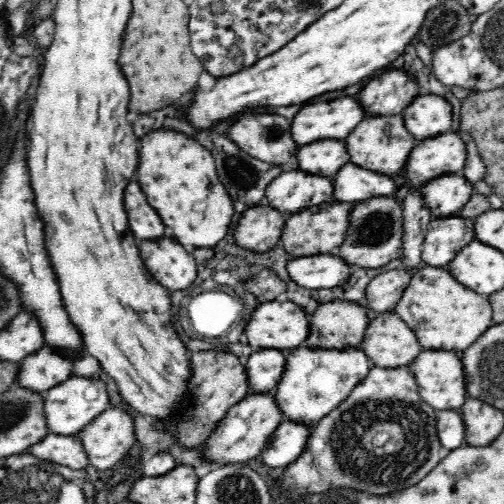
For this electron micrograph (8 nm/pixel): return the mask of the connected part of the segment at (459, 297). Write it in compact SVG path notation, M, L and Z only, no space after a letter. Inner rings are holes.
M422 266L411 276L411 282L394 308L426 350L461 353L492 325L492 307L488 298L459 284L445 268Z

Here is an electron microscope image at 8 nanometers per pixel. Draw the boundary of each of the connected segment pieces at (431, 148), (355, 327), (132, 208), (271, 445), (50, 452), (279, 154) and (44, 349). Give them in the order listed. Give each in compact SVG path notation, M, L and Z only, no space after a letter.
M442 133L414 146L412 158L404 174L397 174L399 185L404 188L424 186L443 175L459 174L466 162L466 146L457 133Z
M332 300L320 305L309 316L304 346L326 350L358 348L371 317L366 307L352 301Z
M130 182L124 192L124 209L127 213L128 228L136 241L163 236L164 224L160 216L148 206L146 196L136 182Z
M283 421L268 440L261 454L261 463L268 468L285 467L294 462L306 448L311 427L298 422Z
M48 433L40 442L26 450L28 455L80 470L88 466L88 459L82 449L82 443L74 435L62 436Z
M242 114L228 128L228 138L234 142L244 153L261 162L271 163L276 166L297 162L299 148L294 146L290 138L290 122L278 114Z
M44 345L21 360L14 386L43 394L69 378L72 363L72 359Z

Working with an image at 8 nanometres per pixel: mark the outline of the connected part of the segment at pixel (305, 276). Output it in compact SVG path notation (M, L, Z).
M332 253L291 258L286 269L289 280L306 289L341 286L352 270L348 263Z

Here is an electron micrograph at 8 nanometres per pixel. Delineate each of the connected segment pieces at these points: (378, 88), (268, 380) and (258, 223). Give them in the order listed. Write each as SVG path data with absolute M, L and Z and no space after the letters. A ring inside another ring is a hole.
M388 71L366 84L356 102L362 104L368 116L400 115L420 93L416 79L406 71Z
M276 349L251 351L244 360L249 394L274 392L286 366L286 355L287 352Z
M263 200L260 206L243 212L242 218L236 222L238 226L233 224L230 231L234 232L234 242L240 248L246 248L252 253L263 253L280 242L285 219Z

